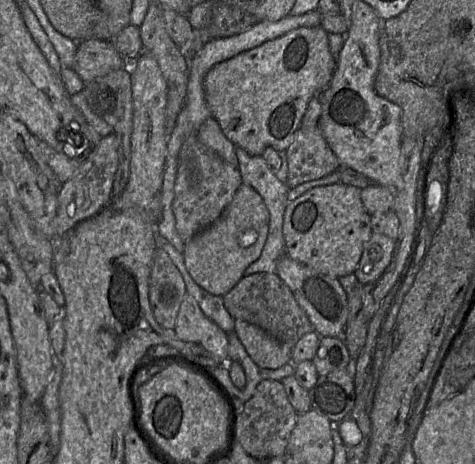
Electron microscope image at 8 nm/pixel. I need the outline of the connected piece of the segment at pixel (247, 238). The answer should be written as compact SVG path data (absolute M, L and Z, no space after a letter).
M241 184L220 217L185 244L184 263L193 280L210 294L227 294L244 277L246 268L260 257L269 219L262 197L252 187Z

